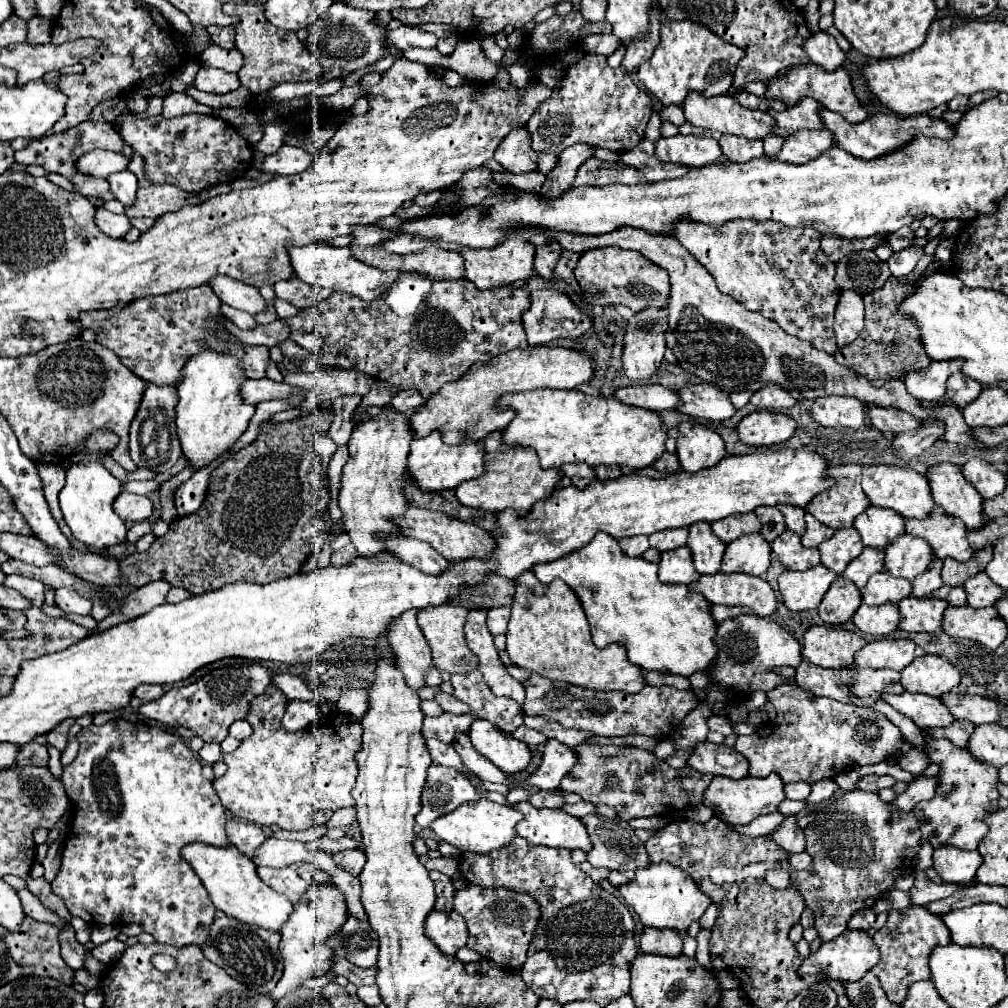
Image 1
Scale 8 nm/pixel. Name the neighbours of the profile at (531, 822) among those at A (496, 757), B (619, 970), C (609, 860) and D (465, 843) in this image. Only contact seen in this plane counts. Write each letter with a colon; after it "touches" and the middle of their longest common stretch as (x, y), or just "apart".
A: apart
B: touches (541, 844)
C: touches (586, 830)
D: touches (518, 821)

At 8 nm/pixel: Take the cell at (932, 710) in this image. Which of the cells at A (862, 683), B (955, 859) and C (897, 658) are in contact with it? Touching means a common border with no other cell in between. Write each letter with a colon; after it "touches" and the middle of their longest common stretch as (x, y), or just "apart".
A: touches (891, 693)
B: apart
C: apart

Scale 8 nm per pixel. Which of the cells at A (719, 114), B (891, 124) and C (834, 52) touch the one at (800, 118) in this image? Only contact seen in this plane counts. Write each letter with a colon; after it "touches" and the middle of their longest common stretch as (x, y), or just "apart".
A: touches (773, 121)
B: touches (819, 117)
C: apart

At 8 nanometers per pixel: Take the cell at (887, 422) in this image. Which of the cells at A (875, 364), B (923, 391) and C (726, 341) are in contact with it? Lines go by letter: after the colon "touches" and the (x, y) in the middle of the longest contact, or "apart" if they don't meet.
A: apart
B: apart
C: touches (896, 407)

